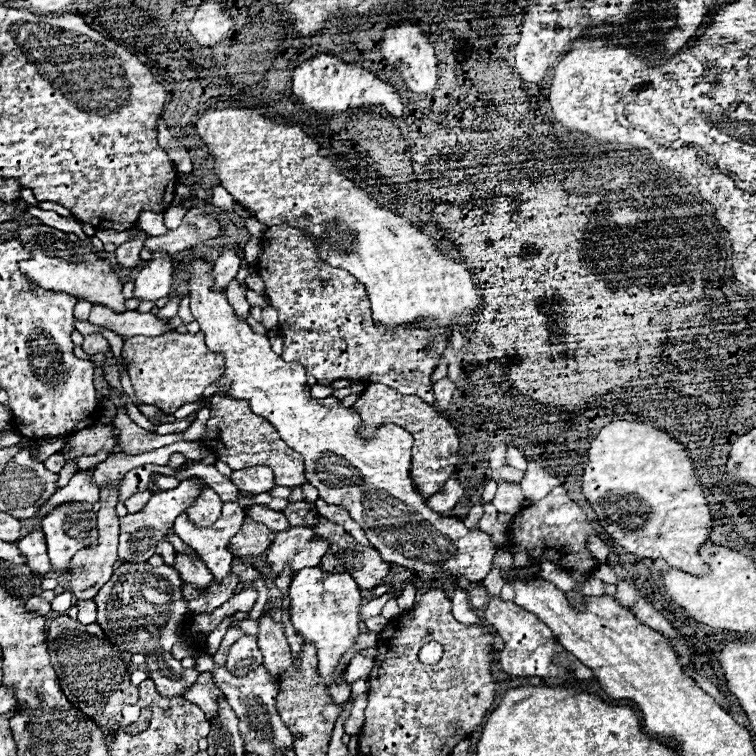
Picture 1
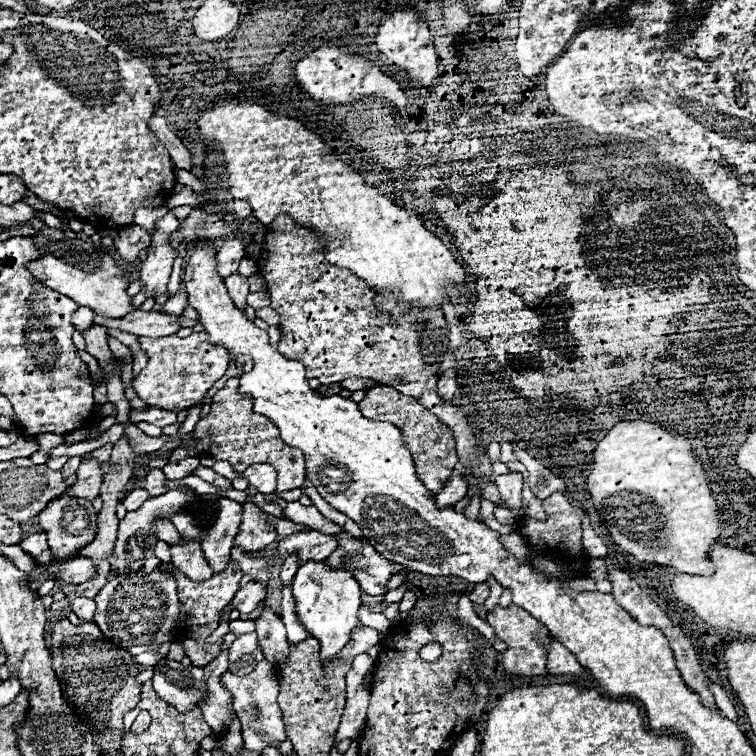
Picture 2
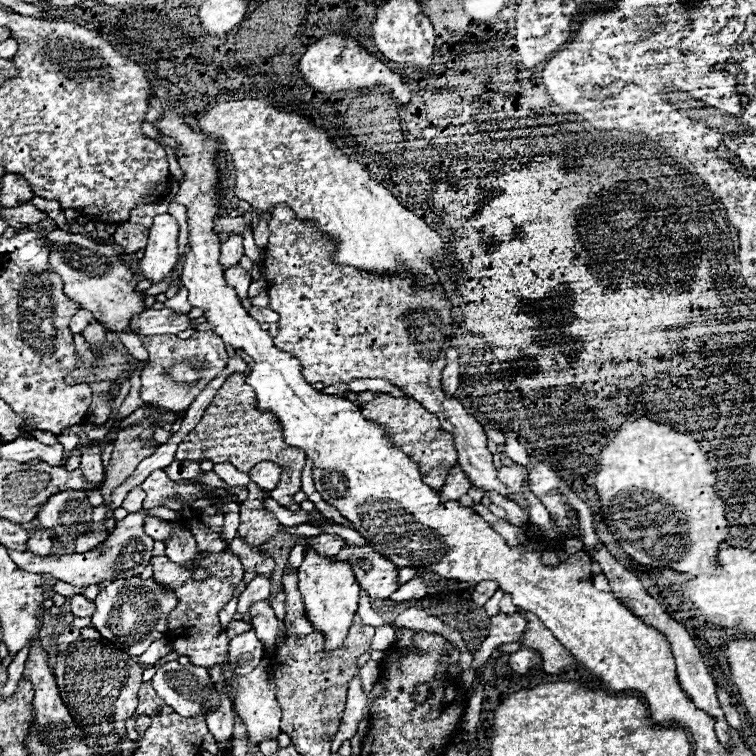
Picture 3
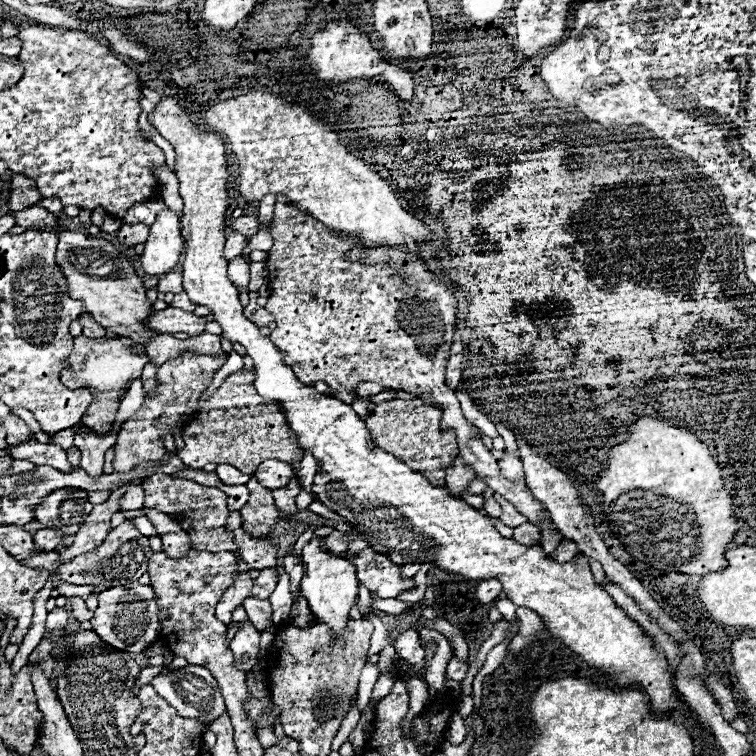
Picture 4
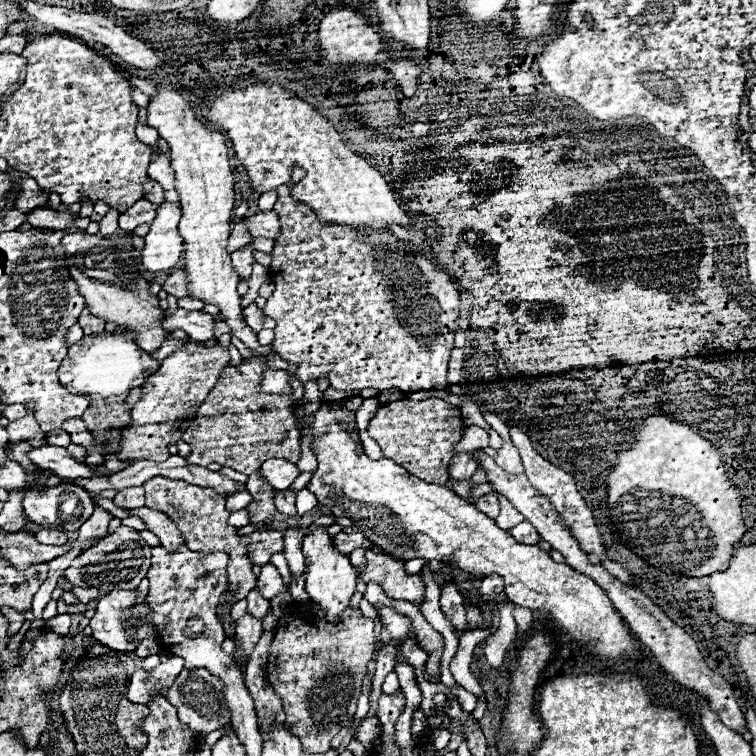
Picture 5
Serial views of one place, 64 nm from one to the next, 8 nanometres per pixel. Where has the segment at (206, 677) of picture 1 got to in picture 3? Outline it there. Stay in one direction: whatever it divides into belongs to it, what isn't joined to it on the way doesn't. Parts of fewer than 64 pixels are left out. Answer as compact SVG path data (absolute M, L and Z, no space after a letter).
M222 666L210 668L210 676L216 684L216 690L220 692L220 706L216 708L216 712L206 716L206 722L208 722L208 730L212 732L212 736L220 746L220 754L226 754L226 750L232 748L230 740L232 740L232 726L234 726L234 710L232 710L232 702L226 696L226 686L222 684Z

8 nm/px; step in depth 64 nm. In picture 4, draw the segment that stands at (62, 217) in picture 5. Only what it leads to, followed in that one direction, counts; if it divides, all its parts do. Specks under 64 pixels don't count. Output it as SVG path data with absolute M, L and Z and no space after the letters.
M32 206L22 212L16 212L16 226L48 228L48 226L60 226L60 224L62 224L62 220L58 216L54 216L52 212L48 212L46 208L40 208L40 206Z

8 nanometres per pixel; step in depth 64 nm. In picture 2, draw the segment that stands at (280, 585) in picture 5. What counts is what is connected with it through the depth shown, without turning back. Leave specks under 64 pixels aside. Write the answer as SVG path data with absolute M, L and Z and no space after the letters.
M250 580L244 588L236 592L230 604L236 610L240 610L240 614L250 614L258 606L258 602L262 602L264 598L266 598L266 584L262 584L260 580Z

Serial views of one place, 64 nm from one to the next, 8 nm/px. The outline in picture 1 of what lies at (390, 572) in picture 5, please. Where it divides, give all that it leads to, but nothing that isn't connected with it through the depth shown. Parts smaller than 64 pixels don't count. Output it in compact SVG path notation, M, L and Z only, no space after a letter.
M318 516L318 520L320 520L320 524L314 528L314 532L318 532L318 536L322 536L324 540L330 540L330 552L326 552L326 556L320 560L320 566L326 572L350 572L350 576L354 576L356 584L362 590L370 590L372 592L376 586L380 586L384 582L384 578L388 576L392 564L384 562L374 548L358 544L342 526L332 524L332 522L328 522L322 516Z

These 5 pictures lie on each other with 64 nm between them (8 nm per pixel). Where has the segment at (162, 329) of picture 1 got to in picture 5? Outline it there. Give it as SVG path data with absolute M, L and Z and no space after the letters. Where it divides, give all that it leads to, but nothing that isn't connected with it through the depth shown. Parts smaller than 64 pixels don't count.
M178 308L174 314L168 314L164 318L164 328L168 332L174 332L176 328L182 328L186 330L188 338L192 340L214 340L216 334L214 334L214 324L216 324L216 318L212 314L206 314L206 312L188 312L188 310L182 310Z

